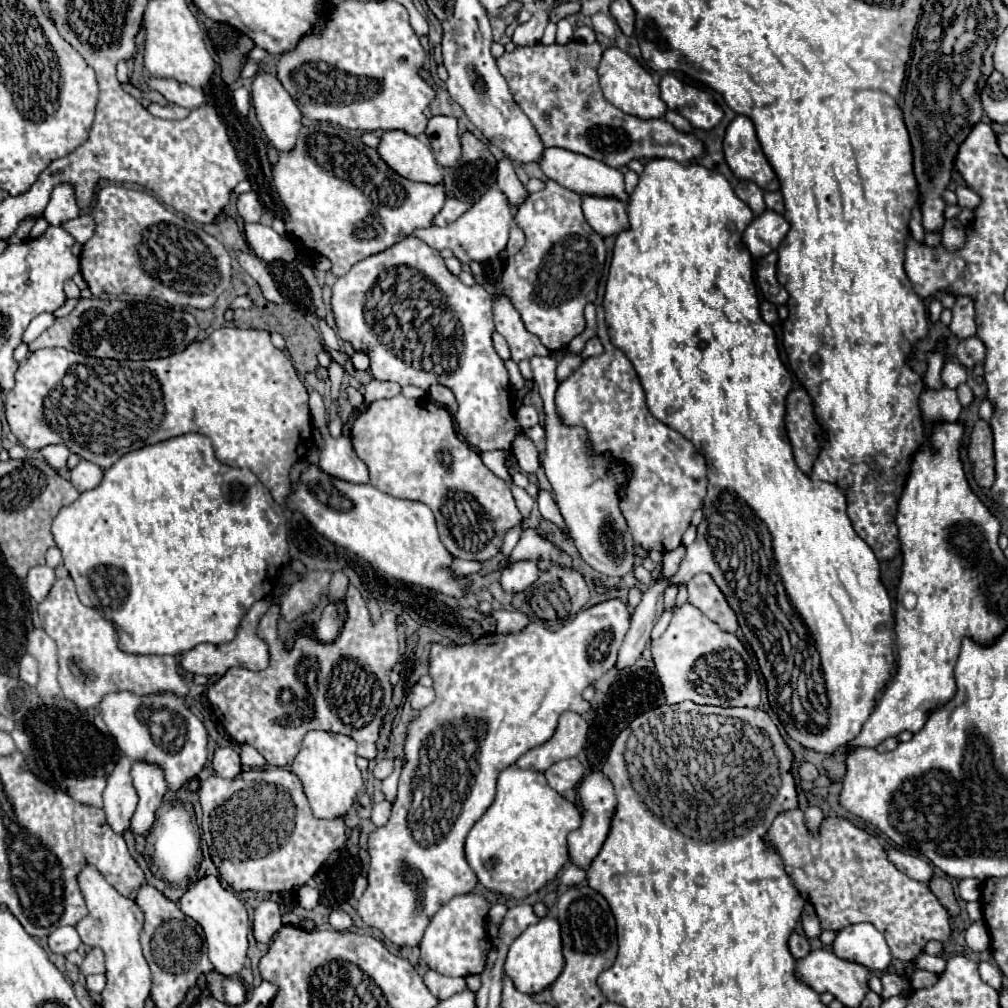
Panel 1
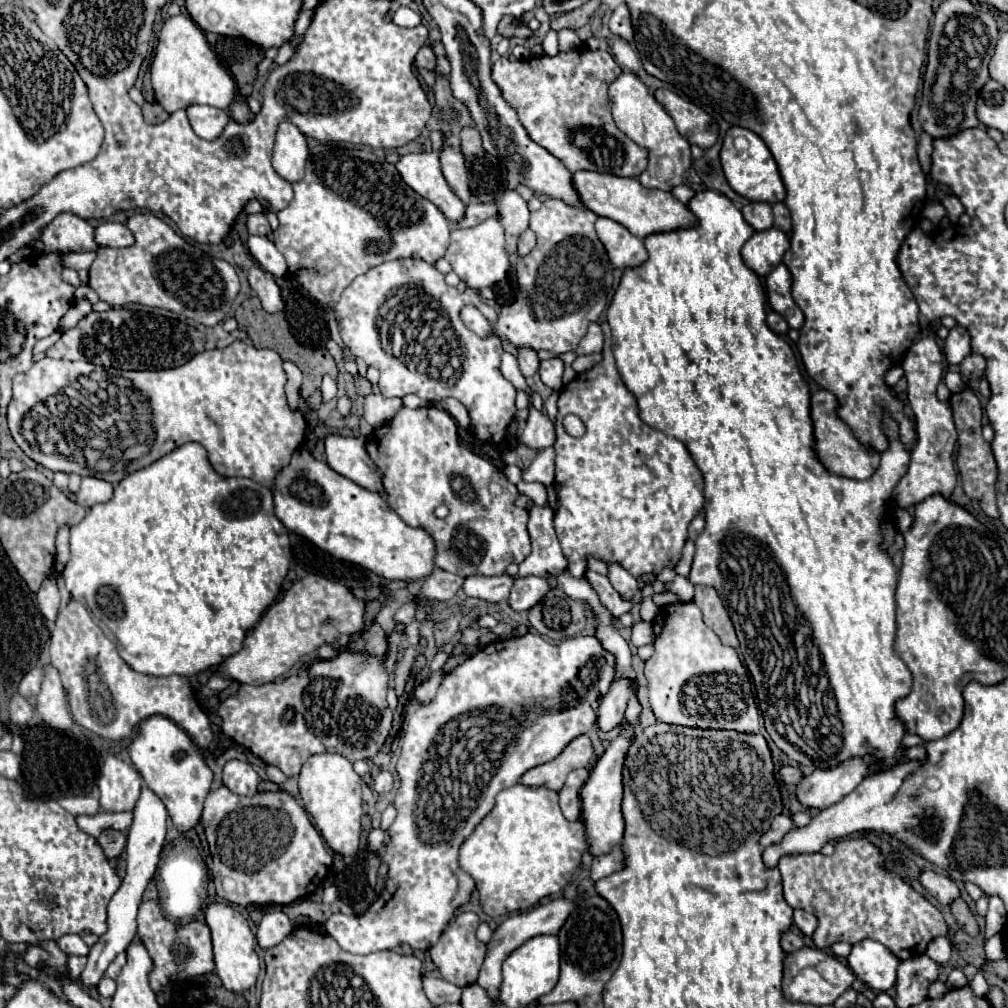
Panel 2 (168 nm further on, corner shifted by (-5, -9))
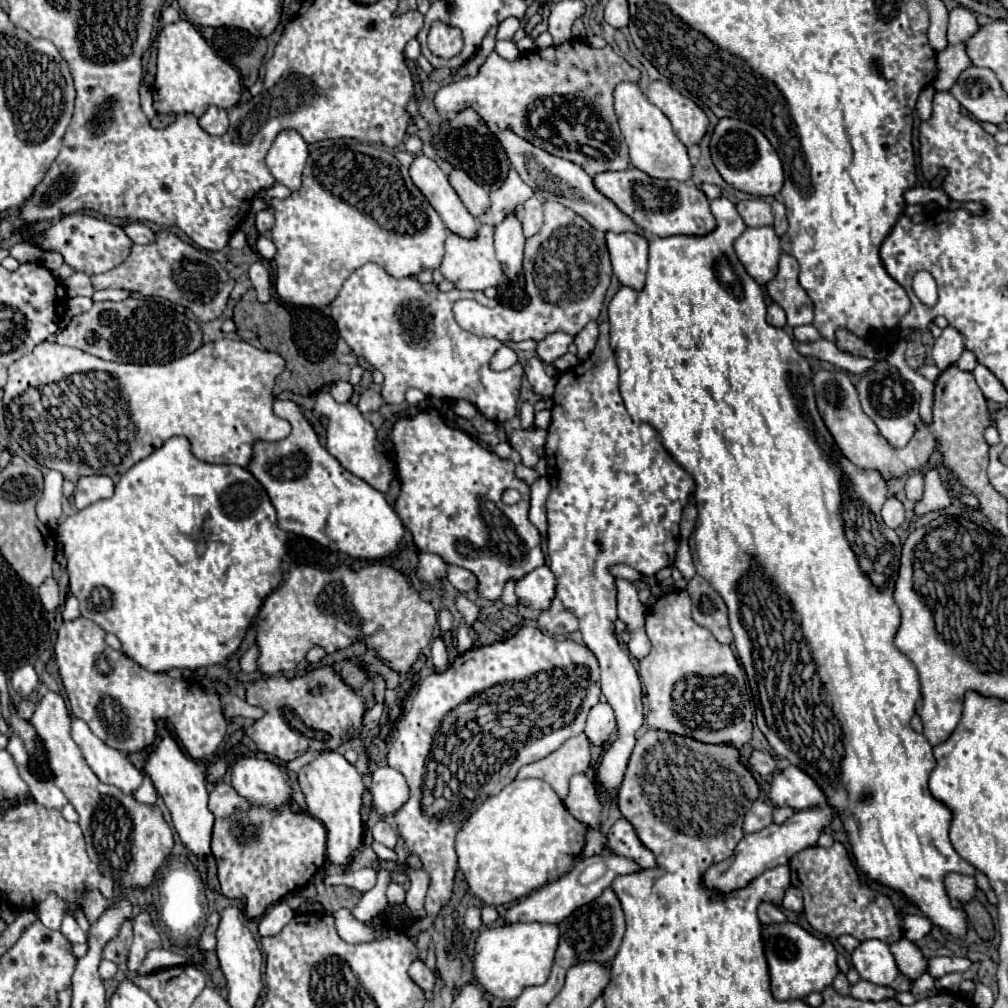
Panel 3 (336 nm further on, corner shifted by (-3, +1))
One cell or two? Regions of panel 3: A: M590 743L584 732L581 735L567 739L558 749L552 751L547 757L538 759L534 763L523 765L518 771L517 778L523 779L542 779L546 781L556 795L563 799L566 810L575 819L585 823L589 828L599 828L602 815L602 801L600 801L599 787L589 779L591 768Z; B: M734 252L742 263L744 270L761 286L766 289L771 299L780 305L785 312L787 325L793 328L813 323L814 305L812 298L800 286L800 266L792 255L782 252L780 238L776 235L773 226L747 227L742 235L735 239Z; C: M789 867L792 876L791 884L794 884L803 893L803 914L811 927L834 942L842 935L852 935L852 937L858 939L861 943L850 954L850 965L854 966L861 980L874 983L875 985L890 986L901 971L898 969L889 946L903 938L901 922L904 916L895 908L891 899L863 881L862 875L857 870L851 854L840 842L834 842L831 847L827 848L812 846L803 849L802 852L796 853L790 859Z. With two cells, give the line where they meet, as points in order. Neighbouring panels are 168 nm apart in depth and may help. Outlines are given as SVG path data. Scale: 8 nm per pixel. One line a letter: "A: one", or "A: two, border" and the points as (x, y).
A: two, border (587, 774), (575, 774), (568, 781), (567, 795), (563, 799)
B: two, border (782, 252), (778, 258), (777, 272), (767, 285)
C: two, border (861, 942), (867, 938), (878, 938), (888, 946)

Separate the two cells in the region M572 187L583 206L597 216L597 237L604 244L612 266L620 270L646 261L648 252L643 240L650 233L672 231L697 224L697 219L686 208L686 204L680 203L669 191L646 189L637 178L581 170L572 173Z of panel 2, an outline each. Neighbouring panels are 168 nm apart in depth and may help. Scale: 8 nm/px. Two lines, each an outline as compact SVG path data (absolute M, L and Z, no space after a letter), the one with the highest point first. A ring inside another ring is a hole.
M594 171L572 173L572 187L585 208L596 216L606 217L624 225L632 235L644 240L650 233L672 231L697 224L686 204L680 203L669 191L646 189L637 178L618 177Z
M597 216L595 231L614 268L624 270L635 267L648 258L643 240L613 219Z

